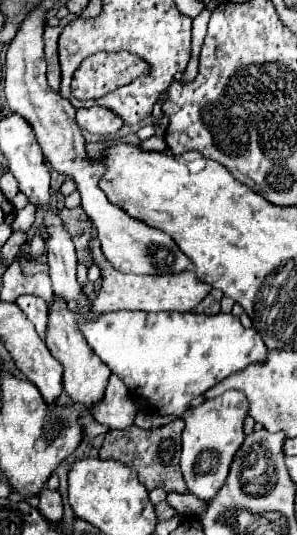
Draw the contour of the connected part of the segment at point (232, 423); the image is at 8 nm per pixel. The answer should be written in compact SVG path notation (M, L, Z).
M229 390L219 398L207 400L197 408L191 408L183 414L185 430L183 430L183 454L181 454L181 470L187 482L187 490L199 500L209 502L223 486L231 460L239 446L243 444L243 420L247 416L247 400L241 392Z

